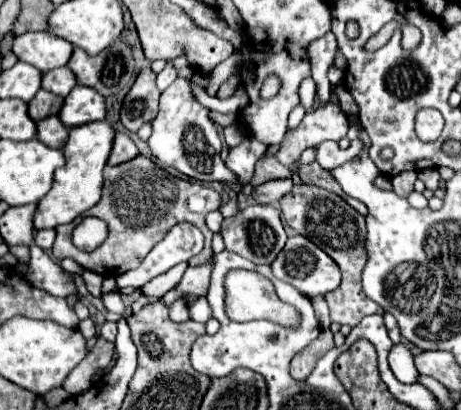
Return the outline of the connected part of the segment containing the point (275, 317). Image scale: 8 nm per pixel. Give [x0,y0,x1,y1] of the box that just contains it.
[226,269,302,329]

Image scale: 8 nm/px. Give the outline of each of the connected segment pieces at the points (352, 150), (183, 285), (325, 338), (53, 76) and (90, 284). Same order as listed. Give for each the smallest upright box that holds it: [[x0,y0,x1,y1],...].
[[318,139,362,169],[160,261,212,307],[292,329,334,381],[42,67,76,97],[82,271,104,297]]

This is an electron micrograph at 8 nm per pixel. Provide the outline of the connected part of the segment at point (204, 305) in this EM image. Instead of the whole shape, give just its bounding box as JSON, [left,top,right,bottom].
[190,299,212,323]

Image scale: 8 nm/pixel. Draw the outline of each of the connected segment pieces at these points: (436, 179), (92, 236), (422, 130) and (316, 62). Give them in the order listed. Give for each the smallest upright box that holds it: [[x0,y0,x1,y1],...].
[[418,169,440,191],[72,217,106,249],[416,109,444,141],[308,33,336,107]]

